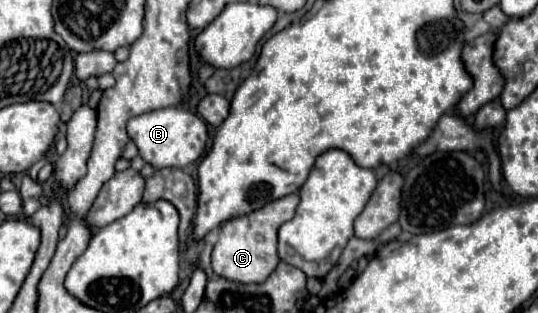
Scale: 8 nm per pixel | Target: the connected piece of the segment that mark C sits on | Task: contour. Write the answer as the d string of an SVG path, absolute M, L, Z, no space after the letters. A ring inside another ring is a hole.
M287 195L281 197L273 203L267 203L265 207L243 215L239 219L231 219L221 227L219 241L213 247L211 253L211 267L213 273L235 283L263 283L267 277L275 271L279 265L279 255L277 255L277 229L281 223L293 219L297 209L297 195Z

